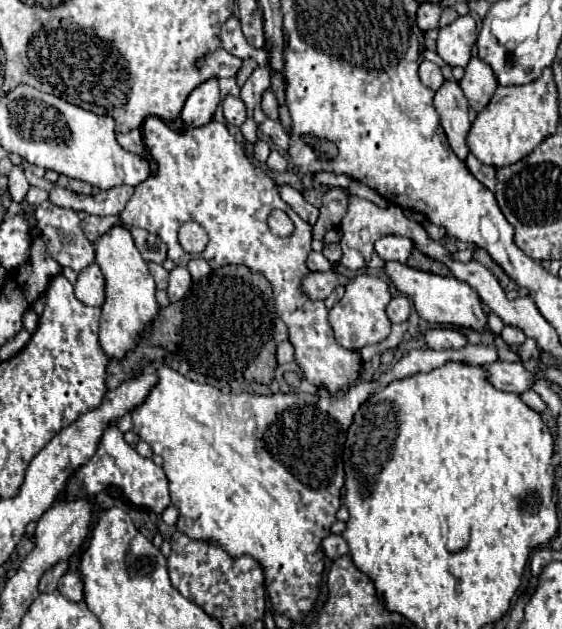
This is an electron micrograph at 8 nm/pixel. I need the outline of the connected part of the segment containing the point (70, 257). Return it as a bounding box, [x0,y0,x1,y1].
[35,201,95,273]

